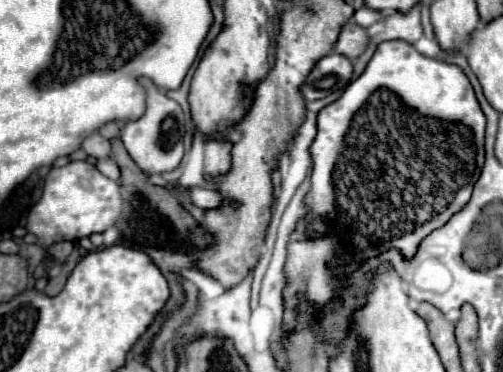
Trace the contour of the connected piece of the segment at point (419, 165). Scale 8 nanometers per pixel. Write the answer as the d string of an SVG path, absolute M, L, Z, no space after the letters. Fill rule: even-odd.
M381 42L363 74L317 116L317 136L309 146L313 160L311 188L303 200L307 214L297 222L287 246L283 336L293 332L297 314L301 312L305 312L311 322L319 322L323 306L341 298L345 280L357 272L365 260L391 248L397 248L405 260L413 260L423 238L445 226L453 214L467 206L485 162L483 140L485 114L467 74L457 64L423 56L409 42ZM311 220L329 222L329 232L311 232L307 226ZM299 294L307 302L305 310L299 310Z

